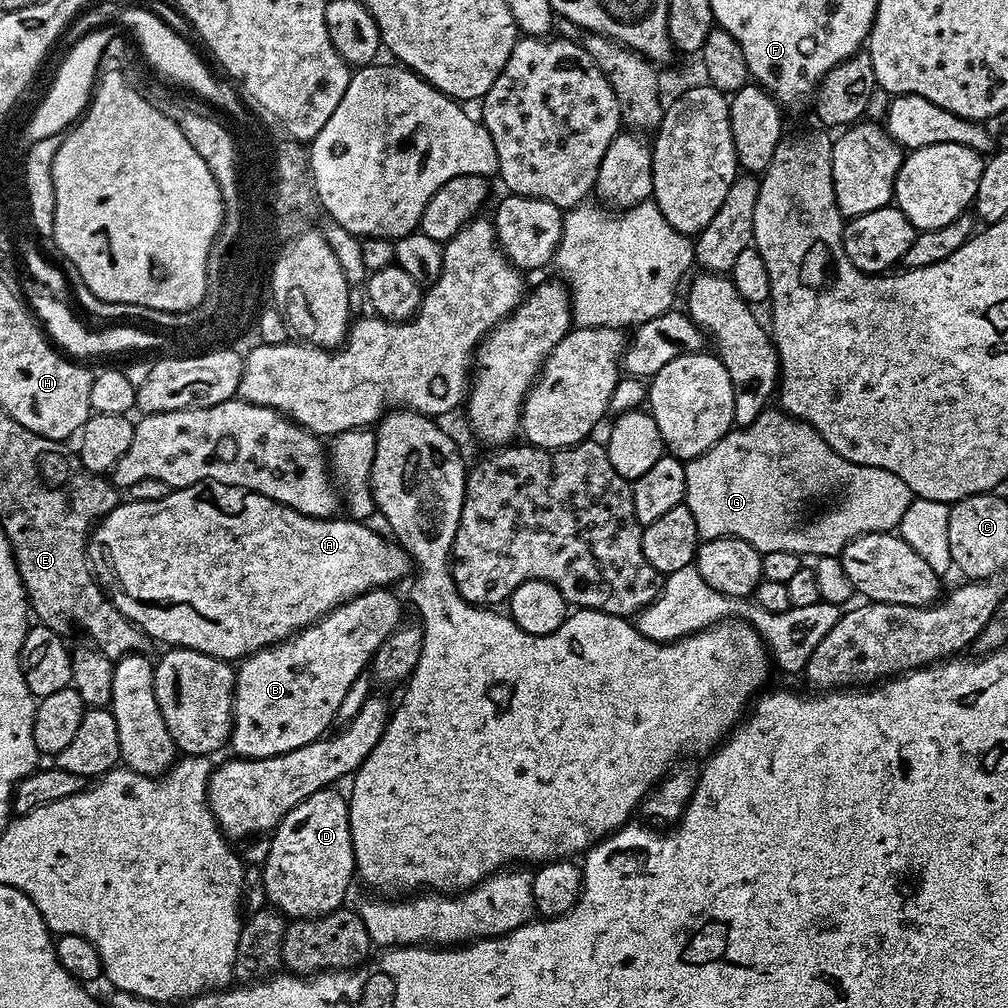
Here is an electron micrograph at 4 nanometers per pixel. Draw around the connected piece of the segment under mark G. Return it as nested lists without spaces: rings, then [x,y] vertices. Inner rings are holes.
[[[765,410],[756,417],[750,426],[733,427],[708,452],[703,452],[694,460],[685,463],[686,494],[684,499],[694,522],[698,526],[701,541],[733,536],[750,542],[763,554],[774,550],[790,550],[801,558],[819,558],[822,556],[839,556],[853,540],[871,532],[892,532],[899,529],[902,514],[914,499],[910,486],[876,466],[852,464],[839,456],[824,439],[806,423],[805,420],[788,415],[783,410]],[[831,492],[837,492],[836,508],[829,510],[825,516],[817,518],[813,524],[796,525],[796,515],[811,500],[820,500]]]

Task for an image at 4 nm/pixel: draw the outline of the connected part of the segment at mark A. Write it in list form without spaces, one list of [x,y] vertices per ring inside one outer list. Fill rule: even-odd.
[[[209,480],[191,484],[185,488],[169,490],[166,498],[158,498],[158,502],[138,502],[125,499],[109,510],[104,519],[93,527],[88,542],[88,555],[91,563],[97,569],[100,567],[104,571],[102,587],[114,607],[153,641],[161,640],[164,646],[189,648],[198,650],[202,654],[210,654],[219,660],[239,662],[245,656],[252,656],[254,653],[268,648],[271,644],[278,644],[290,636],[295,636],[297,632],[301,632],[303,628],[309,628],[317,620],[321,620],[327,612],[333,612],[338,605],[353,600],[355,596],[369,592],[371,588],[388,588],[395,580],[409,575],[410,557],[399,544],[389,539],[387,535],[379,536],[374,529],[368,528],[372,526],[367,523],[351,518],[340,519],[319,520],[293,508],[288,508],[285,504],[274,502],[262,494],[250,492],[246,488]]]

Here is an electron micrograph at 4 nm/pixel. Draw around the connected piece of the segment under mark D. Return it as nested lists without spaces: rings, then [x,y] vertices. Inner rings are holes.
[[[335,787],[319,788],[314,794],[310,794],[310,798],[306,798],[302,802],[298,802],[298,806],[294,806],[294,810],[290,810],[276,825],[271,833],[272,841],[268,844],[268,853],[264,856],[264,892],[268,895],[267,903],[275,908],[278,912],[283,912],[285,917],[295,918],[298,920],[308,920],[311,916],[325,916],[333,912],[335,908],[341,907],[345,903],[344,900],[348,896],[348,887],[352,884],[352,876],[357,875],[356,859],[354,858],[354,846],[350,838],[350,818],[348,817],[348,802],[345,793],[335,792]]]

